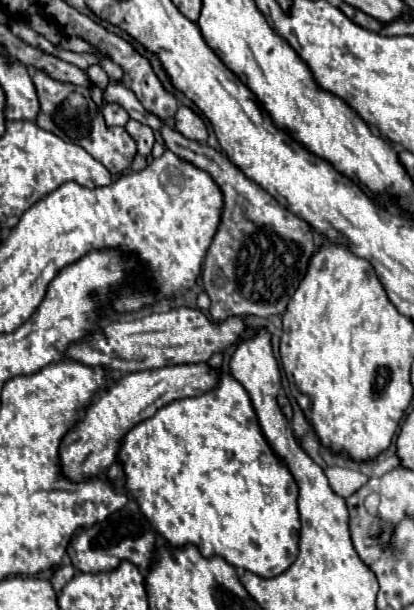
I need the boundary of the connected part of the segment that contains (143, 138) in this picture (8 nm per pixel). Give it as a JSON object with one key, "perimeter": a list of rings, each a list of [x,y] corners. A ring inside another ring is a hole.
{"perimeter":[[[129,121],[125,127],[127,127],[127,131],[131,133],[131,137],[135,139],[139,153],[141,153],[143,157],[149,157],[149,155],[151,155],[151,149],[153,149],[153,143],[155,143],[153,131],[151,131],[147,125],[139,123],[139,121]]]}

